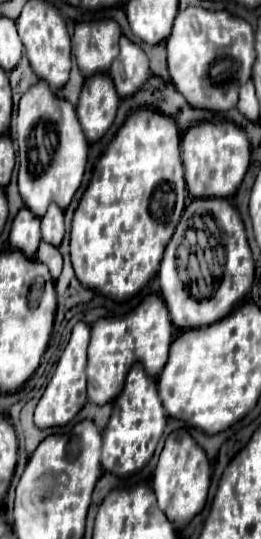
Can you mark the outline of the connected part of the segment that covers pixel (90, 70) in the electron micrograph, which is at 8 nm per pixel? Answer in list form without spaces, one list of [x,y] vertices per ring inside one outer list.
[[[111,19],[79,23],[75,27],[71,51],[83,77],[109,71],[109,65],[119,53],[119,37],[121,29]]]

